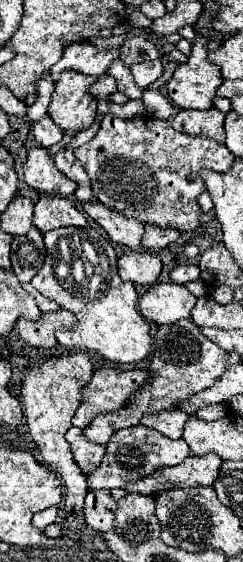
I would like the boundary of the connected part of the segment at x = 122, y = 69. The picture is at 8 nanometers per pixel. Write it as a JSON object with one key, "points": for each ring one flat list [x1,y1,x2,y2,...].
{"points":[[114,60,114,64,110,64,110,70,106,70,108,76,114,76,116,84,118,84,118,92,126,94,128,98,142,98,142,88,138,88,134,84,132,72,126,64,122,64,122,60]]}

